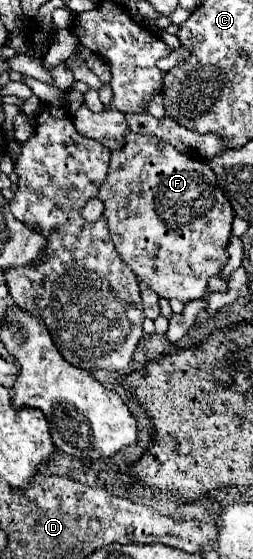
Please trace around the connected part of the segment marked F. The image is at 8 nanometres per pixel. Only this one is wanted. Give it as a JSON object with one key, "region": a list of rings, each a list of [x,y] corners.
{"region":[[[128,132],[124,146],[110,152],[110,166],[104,182],[98,188],[98,198],[104,202],[104,216],[110,236],[120,258],[132,268],[140,286],[152,288],[160,298],[176,298],[180,302],[200,300],[206,296],[208,278],[222,272],[226,264],[226,244],[232,236],[234,210],[226,196],[216,186],[212,168],[198,158],[178,152],[172,144],[154,136],[138,136]]]}

